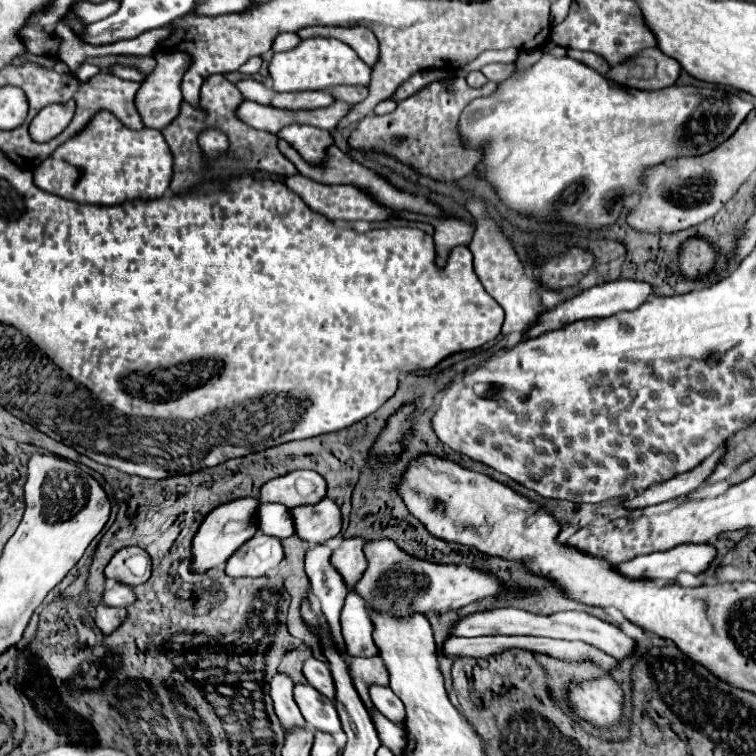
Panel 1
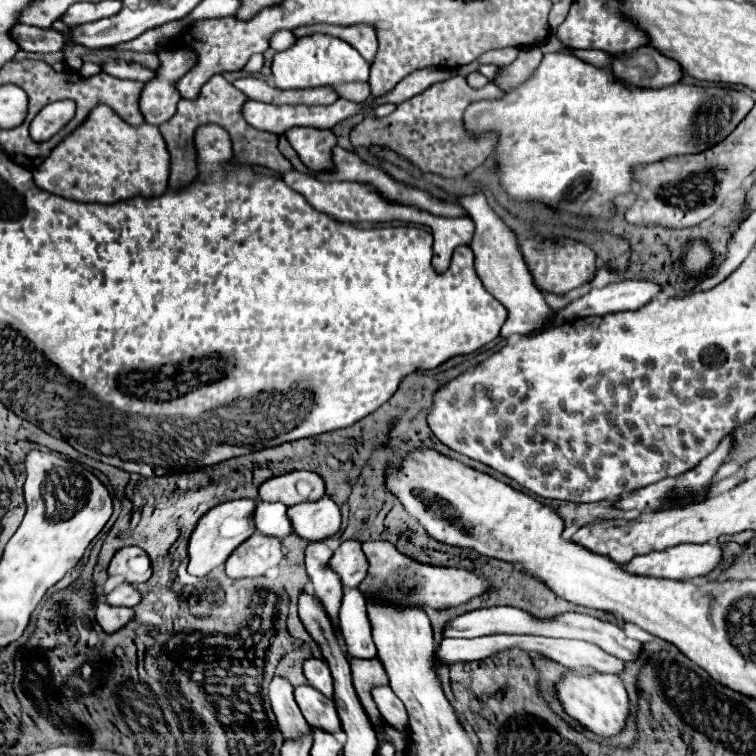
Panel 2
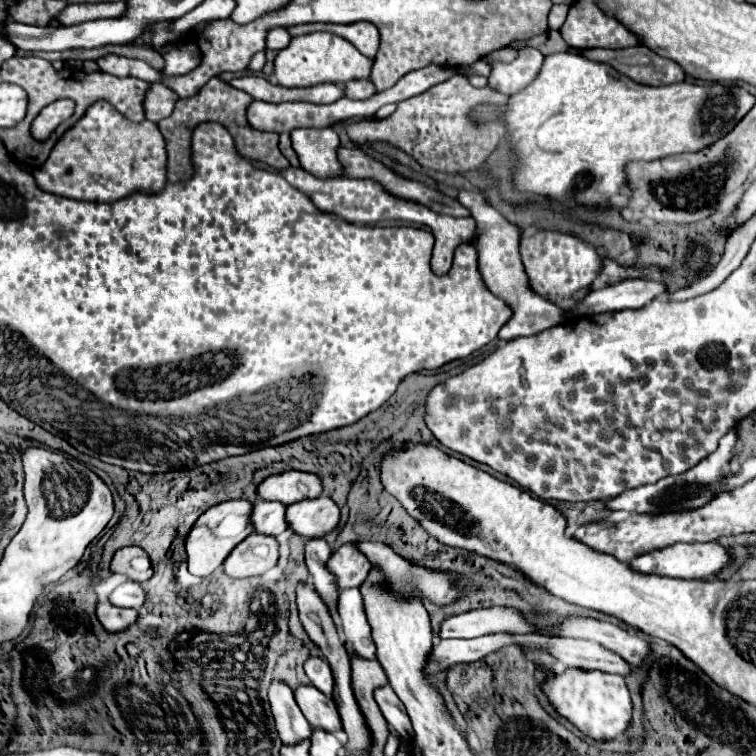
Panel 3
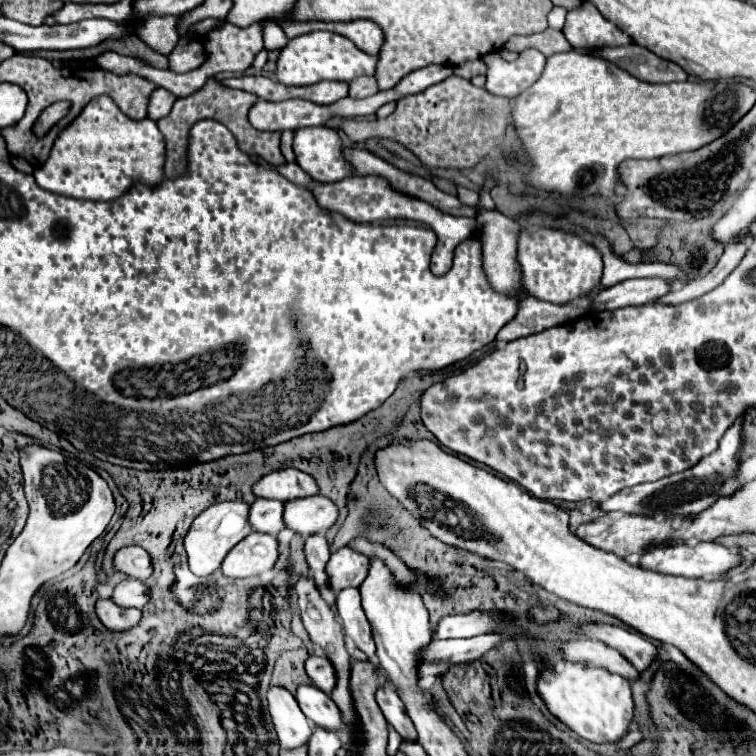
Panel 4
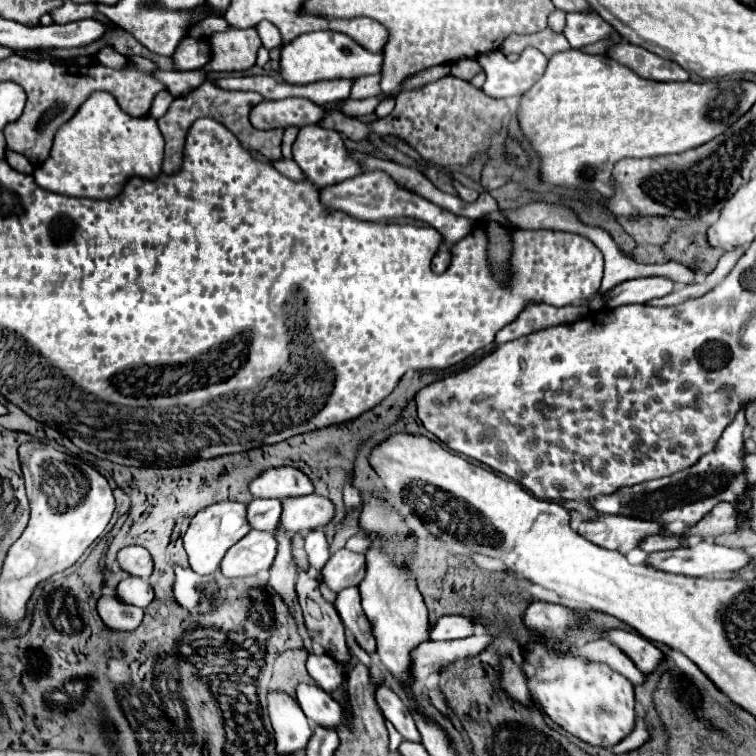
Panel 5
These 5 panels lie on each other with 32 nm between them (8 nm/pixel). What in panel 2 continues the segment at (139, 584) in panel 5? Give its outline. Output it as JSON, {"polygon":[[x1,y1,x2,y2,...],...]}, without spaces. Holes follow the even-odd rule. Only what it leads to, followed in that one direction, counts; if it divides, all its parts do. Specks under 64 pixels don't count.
{"polygon":[[124,582,120,586,116,586,108,596,106,596,106,602,112,604,112,606,128,606,128,608,134,608,138,606,142,600,142,594,138,590,136,584,130,584,130,582]]}

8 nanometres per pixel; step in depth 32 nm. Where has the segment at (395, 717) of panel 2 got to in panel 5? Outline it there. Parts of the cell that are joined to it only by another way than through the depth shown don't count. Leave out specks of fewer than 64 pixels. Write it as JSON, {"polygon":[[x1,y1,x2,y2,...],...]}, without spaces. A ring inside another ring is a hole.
{"polygon":[[378,688,376,690,376,702,382,710,382,714,394,724,394,728,402,734,408,742,420,742,420,732,414,724,412,714,404,706,404,702,390,690,390,688]]}

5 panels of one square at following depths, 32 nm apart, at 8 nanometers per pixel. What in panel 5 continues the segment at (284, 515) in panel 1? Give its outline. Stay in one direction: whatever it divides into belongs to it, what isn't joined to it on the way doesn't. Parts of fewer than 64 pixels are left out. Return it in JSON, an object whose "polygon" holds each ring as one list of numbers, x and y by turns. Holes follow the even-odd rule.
{"polygon":[[252,500,246,506,246,518,254,530,266,530,266,532,276,532,280,526,280,500]]}

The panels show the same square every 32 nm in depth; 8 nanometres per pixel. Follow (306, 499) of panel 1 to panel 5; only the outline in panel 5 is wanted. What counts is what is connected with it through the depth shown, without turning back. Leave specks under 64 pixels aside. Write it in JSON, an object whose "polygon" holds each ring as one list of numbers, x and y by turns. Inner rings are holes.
{"polygon":[[276,466,260,472,248,490,254,498,284,498,284,496,306,496,314,492,312,482,296,468]]}

